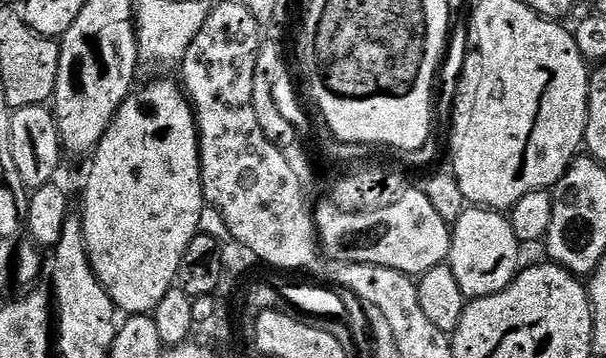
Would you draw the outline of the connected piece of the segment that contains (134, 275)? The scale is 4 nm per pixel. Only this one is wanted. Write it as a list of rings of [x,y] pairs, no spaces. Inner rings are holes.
[[[177,79],[154,80],[146,84],[142,89],[131,91],[129,98],[120,106],[120,110],[114,116],[110,128],[104,134],[104,138],[98,143],[92,153],[94,161],[90,164],[90,173],[86,176],[86,193],[82,196],[82,233],[86,243],[86,253],[90,259],[92,270],[96,278],[104,286],[104,290],[112,298],[115,309],[122,308],[126,314],[145,313],[150,314],[168,294],[170,288],[175,287],[178,278],[178,267],[192,243],[195,236],[199,235],[198,223],[202,220],[202,208],[204,209],[204,197],[202,194],[202,159],[198,149],[198,123],[194,121],[194,107],[182,91],[182,85]]]

